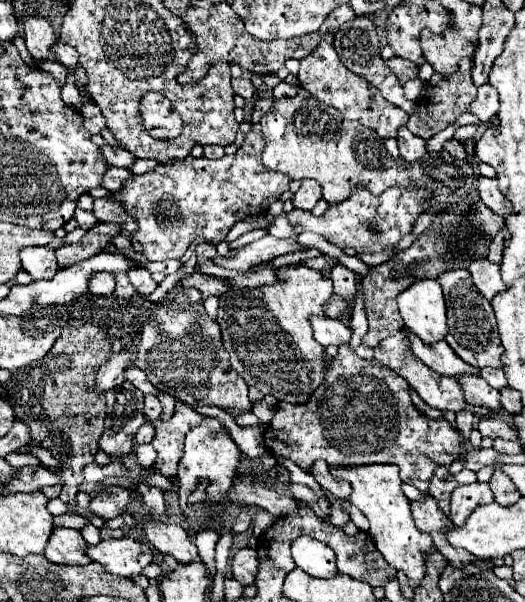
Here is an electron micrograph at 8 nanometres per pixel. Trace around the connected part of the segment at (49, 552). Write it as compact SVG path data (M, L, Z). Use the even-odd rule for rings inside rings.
M55 528L51 540L47 542L43 556L53 564L85 566L91 562L91 558L85 554L85 550L87 550L87 542L83 540L79 530Z

